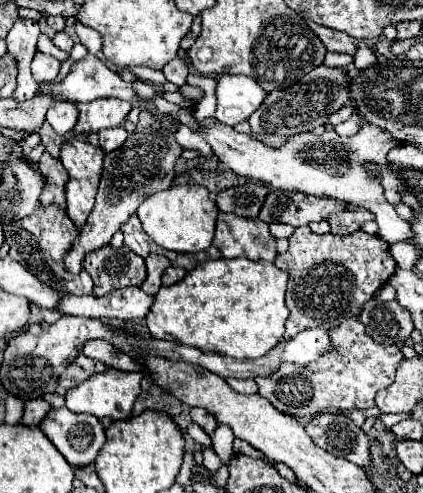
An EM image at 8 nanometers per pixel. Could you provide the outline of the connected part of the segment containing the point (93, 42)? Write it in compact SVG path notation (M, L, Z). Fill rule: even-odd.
M77 22L77 26L75 26L75 30L77 30L77 34L79 34L81 44L85 44L91 54L95 54L95 52L101 48L101 36L99 36L99 32L95 32L93 28L83 26L83 24L79 24L79 22Z

